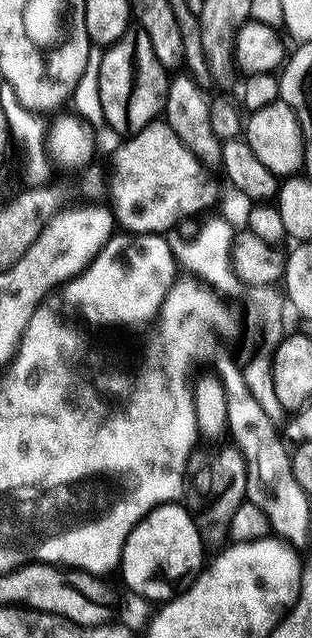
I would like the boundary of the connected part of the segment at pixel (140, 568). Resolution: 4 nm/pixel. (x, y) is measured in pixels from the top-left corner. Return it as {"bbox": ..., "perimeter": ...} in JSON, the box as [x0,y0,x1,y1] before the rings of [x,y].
{"bbox":[117,501,205,605],"perimeter":[[[179,501],[162,503],[160,507],[146,515],[129,533],[117,571],[118,574],[123,574],[123,583],[130,594],[140,595],[151,600],[152,604],[159,605],[179,594],[203,570],[205,566],[203,550],[205,550],[203,538],[197,529],[194,517],[186,506]]]}

